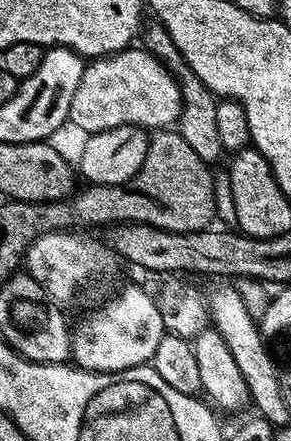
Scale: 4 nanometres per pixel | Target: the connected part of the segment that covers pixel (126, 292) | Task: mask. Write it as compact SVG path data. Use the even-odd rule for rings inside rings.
M125 288L86 318L81 337L78 335L72 341L72 359L76 367L86 368L89 372L122 372L128 368L140 368L156 357L162 339L158 301L141 288Z

